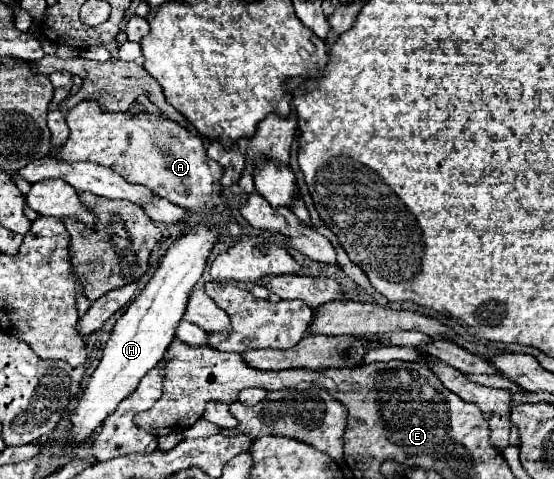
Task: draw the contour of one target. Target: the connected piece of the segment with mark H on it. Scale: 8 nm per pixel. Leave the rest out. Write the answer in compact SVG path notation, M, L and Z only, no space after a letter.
M194 227L192 231L176 239L174 245L162 257L160 267L146 283L142 293L130 303L124 315L116 321L110 339L104 345L100 365L92 373L78 407L70 415L70 421L74 425L70 439L74 443L82 443L86 437L90 437L94 429L102 425L104 419L118 407L118 403L138 387L140 379L164 357L168 345L174 341L176 325L180 323L186 311L188 297L204 273L208 253L214 247L216 237L218 231L206 227Z

